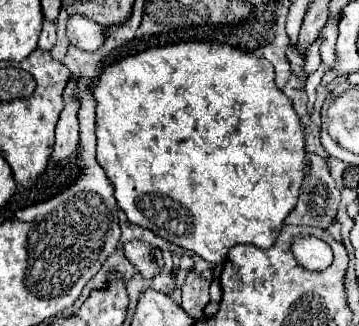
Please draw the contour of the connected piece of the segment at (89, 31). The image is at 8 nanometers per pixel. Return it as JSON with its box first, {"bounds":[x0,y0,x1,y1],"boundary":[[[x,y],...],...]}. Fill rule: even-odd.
{"bounds":[66,16,106,50],"boundary":[[[70,16],[66,32],[70,42],[82,50],[98,50],[106,42],[106,28],[82,16]]]}

